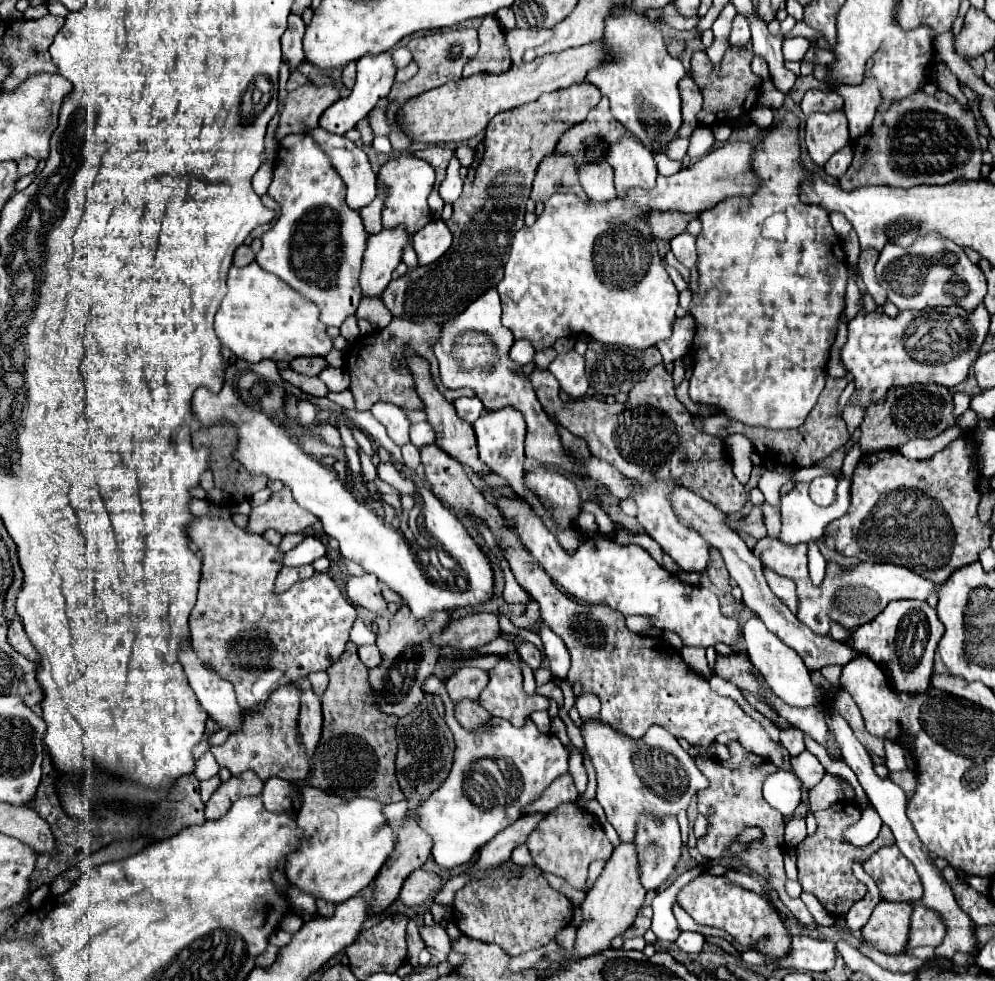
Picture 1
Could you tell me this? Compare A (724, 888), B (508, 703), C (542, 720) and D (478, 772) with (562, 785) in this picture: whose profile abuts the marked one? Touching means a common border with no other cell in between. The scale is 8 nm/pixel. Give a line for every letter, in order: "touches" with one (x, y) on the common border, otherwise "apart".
A: apart
B: apart
C: apart
D: touches (543, 791)

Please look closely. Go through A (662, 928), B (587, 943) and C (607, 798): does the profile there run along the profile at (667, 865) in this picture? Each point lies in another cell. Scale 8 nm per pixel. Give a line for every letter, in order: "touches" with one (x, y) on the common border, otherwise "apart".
A: touches (669, 883)
B: touches (639, 866)
C: touches (652, 817)

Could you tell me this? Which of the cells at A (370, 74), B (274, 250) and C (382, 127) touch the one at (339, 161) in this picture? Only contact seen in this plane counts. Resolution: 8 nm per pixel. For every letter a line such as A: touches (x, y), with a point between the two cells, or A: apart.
A: touches (330, 132)
B: touches (334, 169)
C: apart

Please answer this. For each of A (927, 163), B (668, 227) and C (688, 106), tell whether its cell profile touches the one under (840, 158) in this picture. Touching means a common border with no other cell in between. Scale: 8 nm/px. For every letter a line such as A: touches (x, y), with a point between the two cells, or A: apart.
A: touches (851, 161)
B: apart
C: apart

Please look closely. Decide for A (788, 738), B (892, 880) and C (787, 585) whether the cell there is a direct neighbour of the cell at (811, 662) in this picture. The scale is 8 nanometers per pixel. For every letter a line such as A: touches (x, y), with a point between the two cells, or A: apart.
A: apart
B: apart
C: touches (775, 595)

